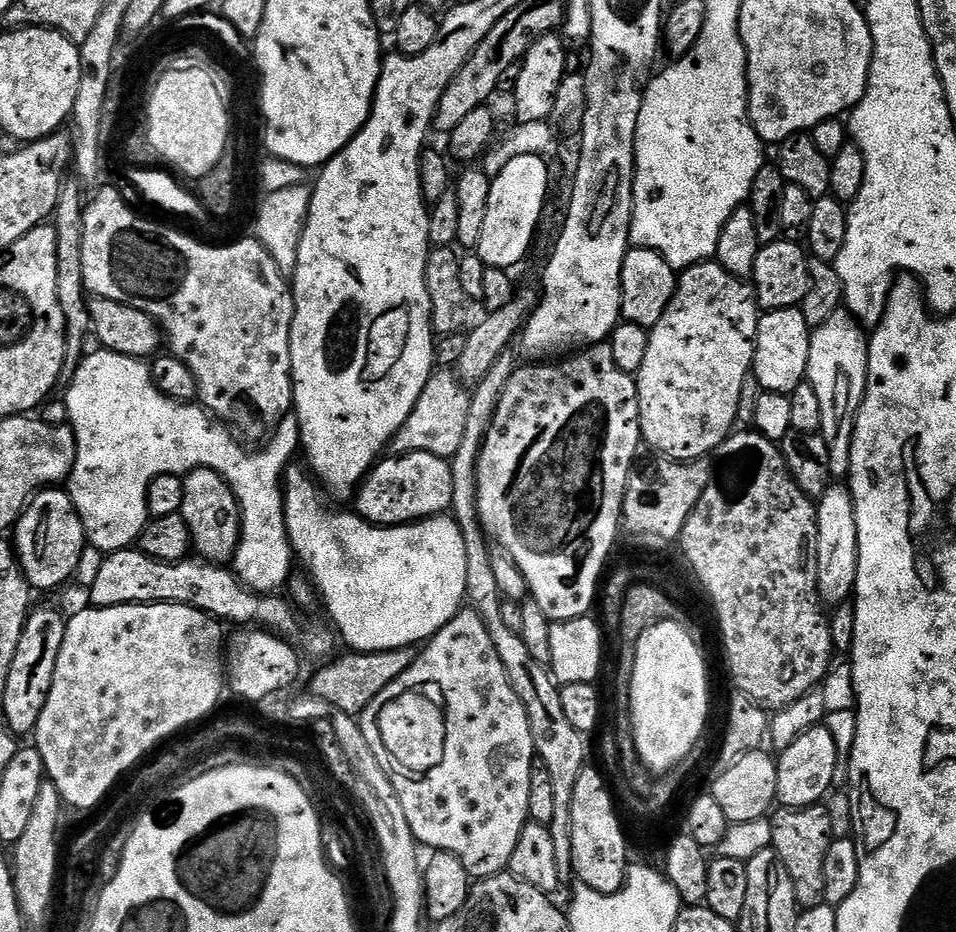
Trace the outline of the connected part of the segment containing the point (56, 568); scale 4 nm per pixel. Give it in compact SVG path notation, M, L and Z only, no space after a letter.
M49 486L36 493L16 521L14 547L20 568L33 589L56 588L71 581L86 546L84 527L67 491Z

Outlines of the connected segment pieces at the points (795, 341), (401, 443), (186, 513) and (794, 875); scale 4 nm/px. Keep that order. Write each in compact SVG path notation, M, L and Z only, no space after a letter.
M783 308L773 312L764 312L760 317L756 335L754 361L754 375L758 378L761 389L766 392L790 394L798 385L805 383L808 375L811 341L812 333L799 308Z
M436 370L426 382L410 418L398 430L390 445L393 453L429 452L435 456L450 458L458 454L462 438L466 434L468 419L472 416L472 397L459 376L452 370Z
M195 468L183 477L184 493L179 514L190 526L192 547L197 557L223 565L236 555L240 541L240 507L226 481L214 470Z
M823 803L811 804L808 808L785 808L771 813L772 846L794 882L794 894L801 909L813 908L824 903L824 879L822 870L826 863L826 850L833 842L830 830L830 814Z

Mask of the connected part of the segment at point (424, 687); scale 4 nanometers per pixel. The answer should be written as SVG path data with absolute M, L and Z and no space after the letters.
M465 607L463 610L457 612L456 617L449 624L442 626L442 630L438 630L435 636L419 649L417 658L410 666L410 670L406 670L406 674L402 674L402 678L394 678L394 682L390 682L390 686L386 686L386 690L382 690L382 694L378 694L378 698L374 698L374 702L370 702L370 706L366 706L366 710L360 713L358 719L362 734L366 734L366 742L370 742L370 750L374 750L374 758L378 758L378 766L382 766L382 770L386 770L386 778L390 778L390 786L394 786L394 794L398 794L398 802L402 802L402 810L406 814L406 822L410 822L410 830L414 834L417 845L424 847L425 844L428 850L454 854L460 859L462 866L466 866L469 877L483 878L486 876L501 875L507 869L508 863L510 862L510 854L514 854L514 846L518 846L518 838L522 838L522 830L530 823L528 814L530 810L530 774L532 773L537 755L534 738L530 730L530 722L526 714L526 706L522 706L518 694L514 694L514 686L510 686L510 678L502 666L502 658L498 658L498 650L494 648L494 642L490 638L490 634L486 630L482 618L477 614L476 609Z

